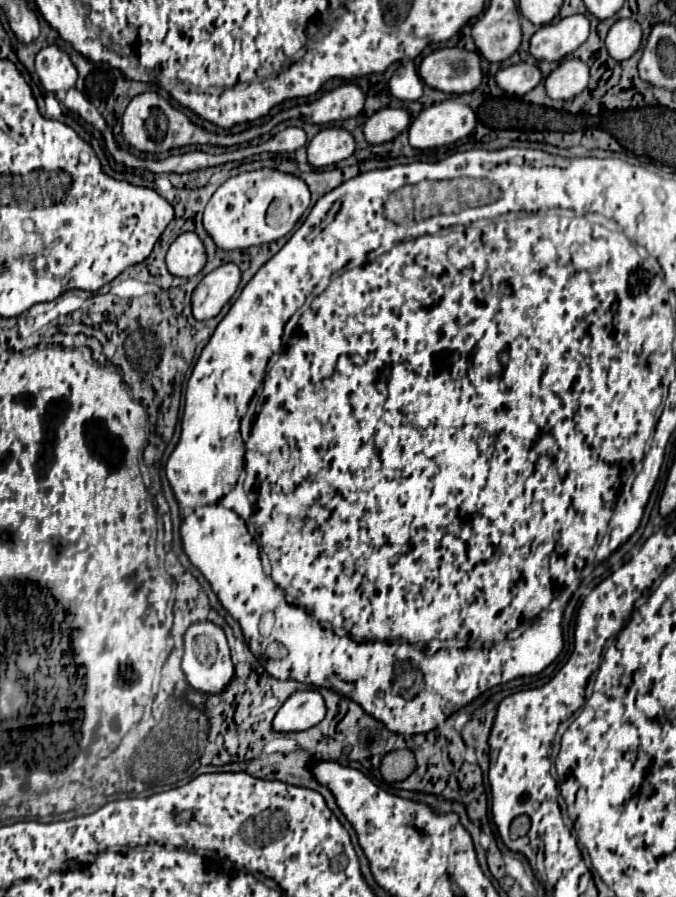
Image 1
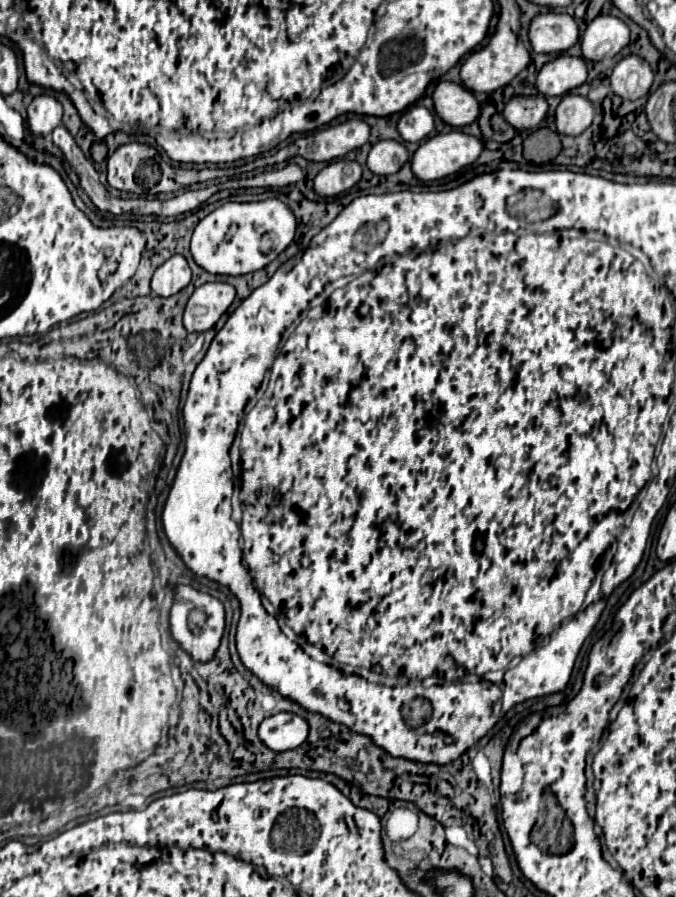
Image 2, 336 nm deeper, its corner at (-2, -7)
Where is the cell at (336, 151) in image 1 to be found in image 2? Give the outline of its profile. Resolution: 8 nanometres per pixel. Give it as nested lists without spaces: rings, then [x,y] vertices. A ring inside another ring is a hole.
[[[334,160],[314,178],[314,190],[322,198],[336,196],[352,188],[362,178],[362,166],[350,160]]]

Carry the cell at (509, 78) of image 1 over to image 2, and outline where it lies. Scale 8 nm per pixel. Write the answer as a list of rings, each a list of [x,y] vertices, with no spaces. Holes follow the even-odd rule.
[[[542,94],[538,96],[512,96],[504,106],[504,118],[508,124],[520,130],[538,126],[548,110],[548,102]]]

